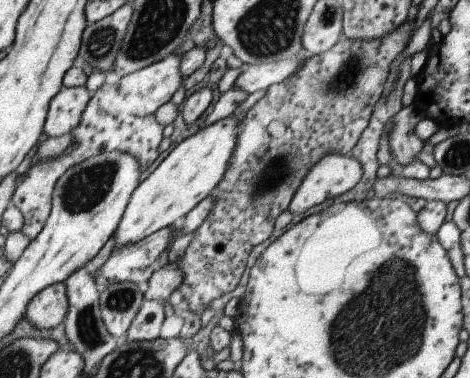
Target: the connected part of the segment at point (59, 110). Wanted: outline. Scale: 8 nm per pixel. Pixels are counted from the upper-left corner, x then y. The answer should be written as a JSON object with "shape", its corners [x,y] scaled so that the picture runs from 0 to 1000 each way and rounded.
{"shape":[[[132,228],[104,270],[100,312],[91,328],[98,365],[134,360],[164,333],[189,265],[181,228]]]}

